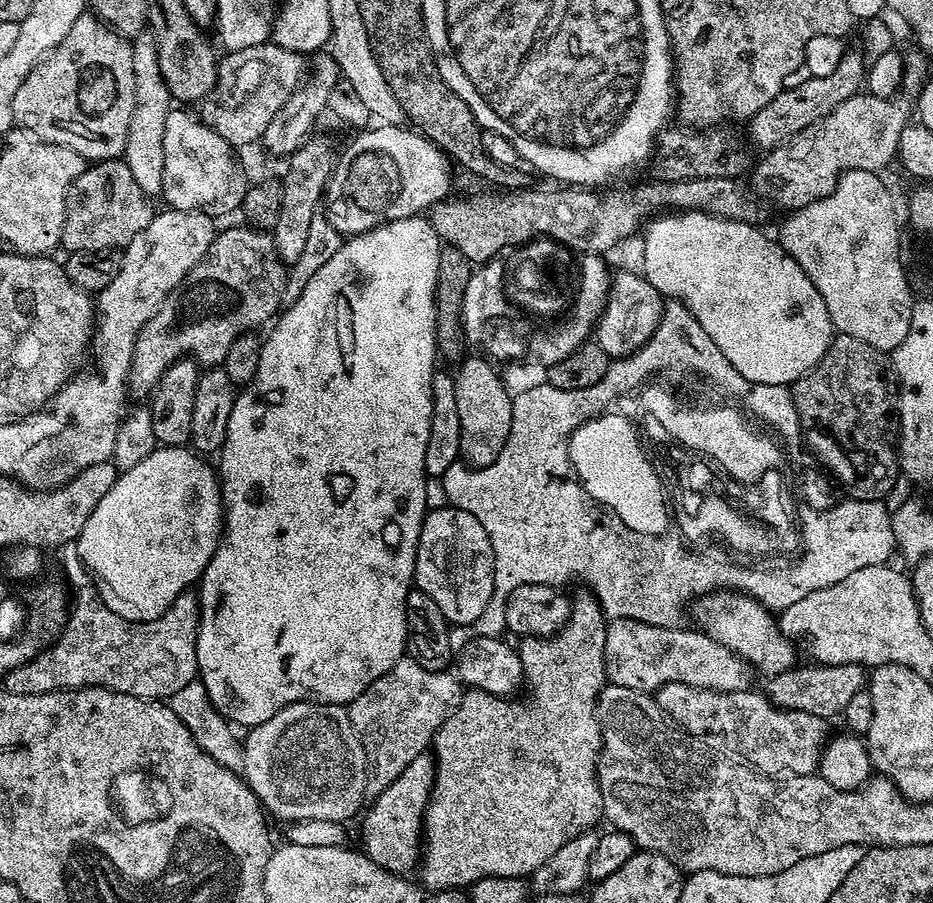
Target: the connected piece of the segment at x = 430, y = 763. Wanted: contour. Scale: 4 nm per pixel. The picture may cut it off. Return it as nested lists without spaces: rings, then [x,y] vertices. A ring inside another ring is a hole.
[[[425,754],[414,758],[414,762],[410,762],[410,766],[406,766],[406,770],[402,770],[402,774],[398,774],[396,781],[390,786],[386,786],[386,790],[382,790],[382,794],[375,797],[367,805],[366,811],[363,813],[364,825],[360,828],[360,840],[364,855],[369,856],[378,866],[382,866],[388,872],[397,874],[407,873],[408,863],[411,862],[412,856],[408,852],[400,852],[400,848],[417,847],[414,839],[410,838],[411,824],[421,817],[424,807],[427,805],[427,797],[432,791],[432,786],[436,782],[436,766],[431,755]]]

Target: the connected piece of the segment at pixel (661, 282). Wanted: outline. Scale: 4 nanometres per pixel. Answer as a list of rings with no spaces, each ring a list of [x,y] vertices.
[[[672,210],[667,214],[660,214],[657,220],[651,220],[647,221],[647,224],[649,222],[648,229],[646,229],[647,224],[643,229],[643,232],[645,232],[642,274],[648,279],[650,286],[654,286],[660,291],[661,296],[681,300],[688,307],[690,314],[694,314],[694,318],[698,318],[702,330],[706,330],[710,334],[710,338],[714,338],[714,346],[718,346],[718,350],[722,350],[722,354],[726,354],[726,362],[730,362],[730,366],[734,366],[734,370],[738,370],[738,374],[742,374],[742,378],[770,386],[778,386],[779,384],[791,386],[796,383],[796,379],[806,375],[823,358],[828,347],[832,345],[834,335],[832,319],[826,310],[826,302],[822,302],[822,294],[818,294],[818,290],[814,290],[814,282],[810,282],[810,278],[806,278],[802,266],[798,266],[798,262],[794,262],[794,258],[790,258],[786,249],[773,237],[771,240],[766,233],[760,232],[764,230],[761,230],[755,224],[727,220],[721,216],[711,216],[705,212]]]

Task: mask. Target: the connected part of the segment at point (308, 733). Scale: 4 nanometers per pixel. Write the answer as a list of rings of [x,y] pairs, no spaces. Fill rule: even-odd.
[[[311,702],[291,704],[278,710],[274,718],[262,722],[257,728],[247,729],[246,735],[242,740],[244,745],[242,775],[252,787],[252,793],[259,798],[260,803],[271,815],[273,812],[278,819],[284,820],[283,822],[310,819],[348,822],[356,811],[357,813],[361,811],[366,800],[364,748],[356,736],[356,731],[352,729],[345,705]]]

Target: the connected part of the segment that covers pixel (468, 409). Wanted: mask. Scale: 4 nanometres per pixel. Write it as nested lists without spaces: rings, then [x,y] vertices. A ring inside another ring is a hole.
[[[465,355],[455,369],[454,402],[458,402],[458,422],[462,422],[462,438],[460,439],[461,457],[473,468],[485,468],[502,454],[502,446],[506,446],[506,438],[510,438],[510,422],[512,421],[512,396],[504,387],[499,371],[492,369],[491,359],[483,355]]]

